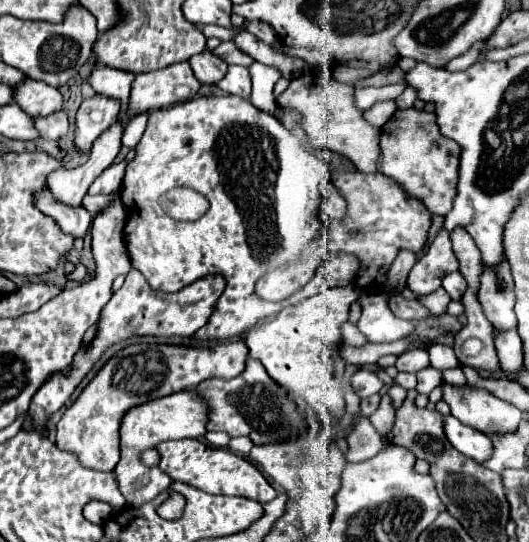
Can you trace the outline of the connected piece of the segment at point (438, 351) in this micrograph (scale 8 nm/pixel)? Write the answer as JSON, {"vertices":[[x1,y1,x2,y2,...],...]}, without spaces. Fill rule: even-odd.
{"vertices":[[435,343,427,352,429,352,429,362,440,371,460,366,453,348,445,344]]}

